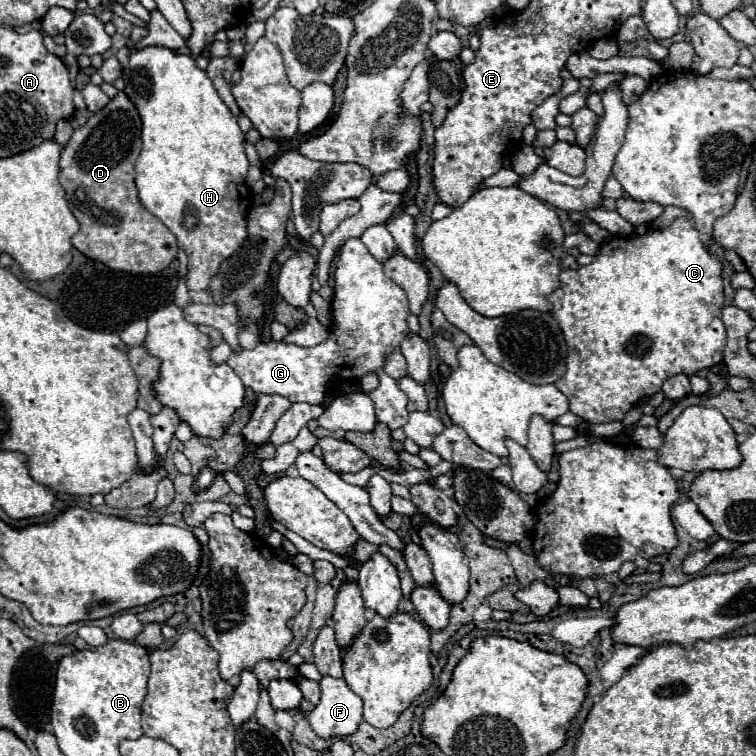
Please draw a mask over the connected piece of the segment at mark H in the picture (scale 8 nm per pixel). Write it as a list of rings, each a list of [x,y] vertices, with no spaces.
[[[145,47],[145,49],[135,49],[129,55],[129,67],[123,71],[125,77],[125,93],[129,95],[129,99],[133,99],[141,121],[143,121],[143,129],[141,129],[141,141],[143,141],[143,149],[141,155],[135,163],[135,185],[137,185],[137,193],[139,193],[139,201],[143,203],[143,207],[153,213],[155,217],[159,217],[167,229],[177,237],[177,245],[179,249],[183,249],[189,257],[189,271],[187,271],[187,283],[191,291],[203,291],[209,287],[211,277],[217,275],[219,265],[223,263],[223,259],[231,257],[237,249],[241,249],[243,241],[247,239],[247,213],[251,209],[251,203],[247,203],[249,199],[249,191],[243,185],[245,177],[247,177],[247,169],[249,169],[249,159],[245,155],[243,143],[245,143],[245,133],[239,129],[237,125],[237,117],[229,111],[229,107],[221,101],[221,97],[217,95],[211,79],[207,77],[205,71],[201,71],[195,61],[189,55],[175,55],[171,49],[167,47]]]

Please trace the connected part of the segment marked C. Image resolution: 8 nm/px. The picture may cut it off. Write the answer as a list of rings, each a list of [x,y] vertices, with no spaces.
[[[683,217],[683,219],[675,219],[675,223],[671,223],[665,229],[653,229],[647,231],[645,235],[637,235],[633,239],[625,239],[625,237],[613,237],[611,241],[607,241],[605,245],[601,245],[599,253],[595,255],[595,259],[589,265],[583,265],[579,269],[563,269],[561,271],[561,287],[557,291],[553,291],[549,295],[549,301],[553,303],[553,319],[559,323],[565,341],[567,341],[567,371],[565,375],[555,383],[555,387],[569,399],[569,411],[583,417],[587,423],[609,423],[609,421],[621,421],[623,415],[641,399],[655,395],[657,391],[661,391],[661,385],[665,379],[673,377],[673,375],[693,375],[699,369],[709,369],[713,365],[719,365],[723,359],[723,347],[725,347],[725,325],[721,321],[721,309],[723,309],[723,263],[705,247],[705,243],[699,237],[701,233],[693,227],[691,217]]]

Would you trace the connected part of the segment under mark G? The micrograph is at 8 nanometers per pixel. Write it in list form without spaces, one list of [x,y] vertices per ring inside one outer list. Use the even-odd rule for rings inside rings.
[[[347,239],[335,261],[335,297],[331,301],[333,331],[327,341],[315,347],[299,347],[283,341],[259,343],[251,351],[233,353],[227,363],[241,377],[245,387],[257,395],[281,395],[291,403],[305,401],[323,405],[327,387],[337,379],[357,379],[367,373],[379,377],[379,387],[369,393],[375,403],[377,421],[385,423],[391,431],[403,427],[409,419],[407,395],[399,389],[397,381],[389,377],[383,367],[391,353],[399,351],[401,341],[409,335],[407,315],[409,301],[405,291],[395,285],[385,273],[383,263],[373,259],[361,239]]]

